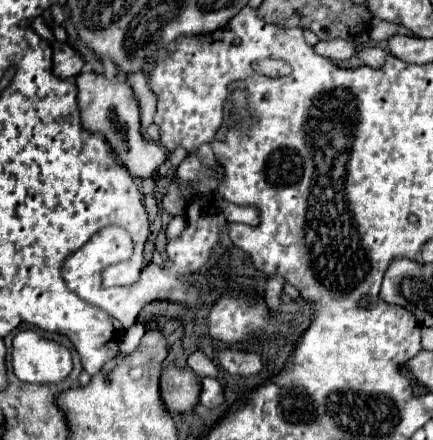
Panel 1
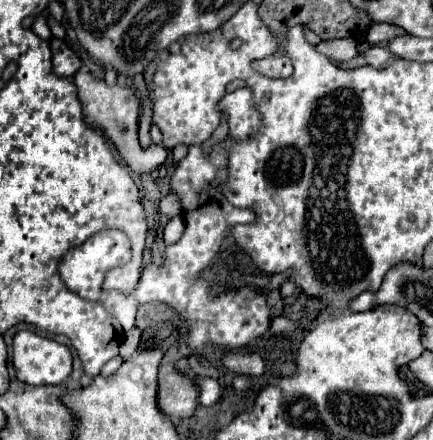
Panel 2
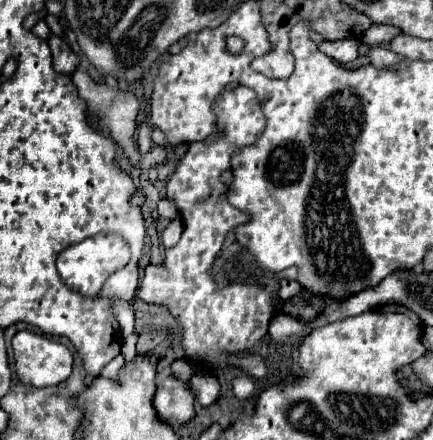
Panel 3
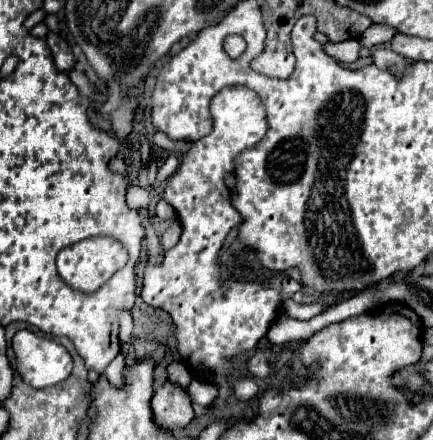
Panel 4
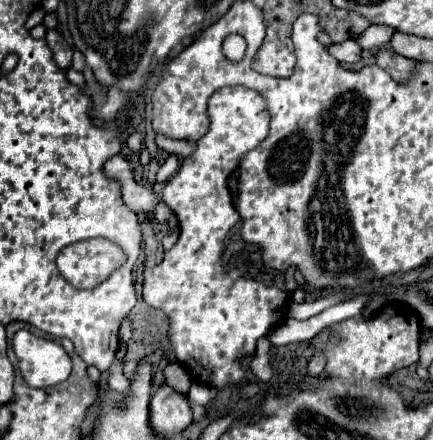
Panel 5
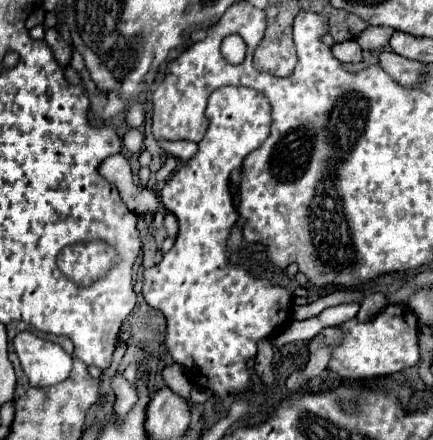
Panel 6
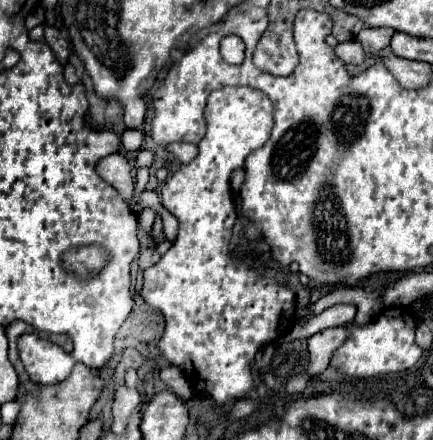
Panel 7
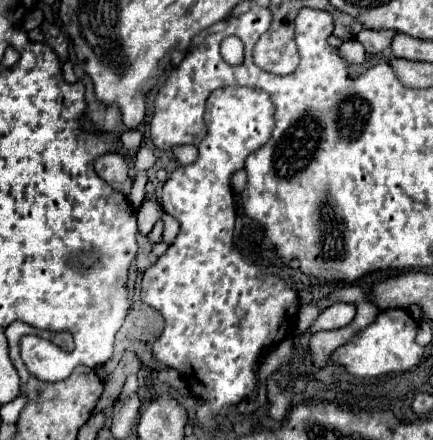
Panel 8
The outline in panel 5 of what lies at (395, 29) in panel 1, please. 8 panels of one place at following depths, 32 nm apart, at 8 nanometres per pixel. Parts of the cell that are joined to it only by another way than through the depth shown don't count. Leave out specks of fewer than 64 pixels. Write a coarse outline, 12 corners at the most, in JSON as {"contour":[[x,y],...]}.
{"contour":[[370,26],[358,38],[368,50],[388,46],[396,30],[390,26]]}

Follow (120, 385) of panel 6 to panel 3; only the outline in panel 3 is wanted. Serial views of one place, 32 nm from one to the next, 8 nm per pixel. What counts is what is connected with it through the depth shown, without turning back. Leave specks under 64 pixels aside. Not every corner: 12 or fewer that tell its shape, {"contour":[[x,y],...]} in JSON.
{"contour":[[124,356],[114,360],[102,368],[100,374],[106,378],[116,378],[124,366]]}

